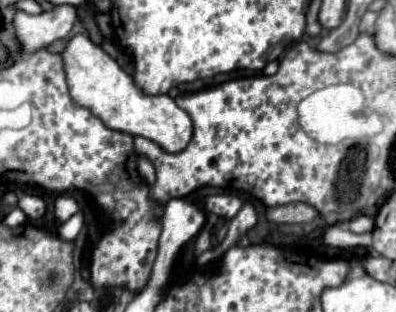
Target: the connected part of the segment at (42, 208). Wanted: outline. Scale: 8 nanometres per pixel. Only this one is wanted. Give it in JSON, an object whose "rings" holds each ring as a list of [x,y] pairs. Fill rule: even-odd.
{"rings":[[[22,195],[20,197],[20,209],[28,215],[30,221],[38,221],[44,217],[48,205],[46,205],[46,199],[42,199],[38,195]]]}

